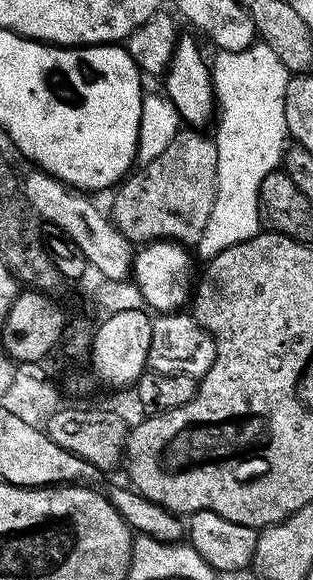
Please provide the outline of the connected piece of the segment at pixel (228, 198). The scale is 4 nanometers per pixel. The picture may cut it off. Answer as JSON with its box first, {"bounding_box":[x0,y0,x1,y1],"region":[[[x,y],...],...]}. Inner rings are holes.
{"bounding_box":[195,43,291,259],"region":[[[263,43],[248,45],[234,53],[224,51],[212,58],[211,72],[213,75],[213,95],[215,109],[219,116],[216,118],[217,133],[217,194],[215,207],[211,207],[211,219],[207,219],[207,227],[203,227],[203,235],[195,246],[202,259],[219,255],[219,251],[227,251],[227,247],[235,247],[235,243],[243,243],[251,239],[262,228],[259,215],[259,187],[267,175],[278,172],[287,152],[289,128],[285,122],[285,92],[291,76],[288,69],[283,67],[279,55],[271,51]]]}

